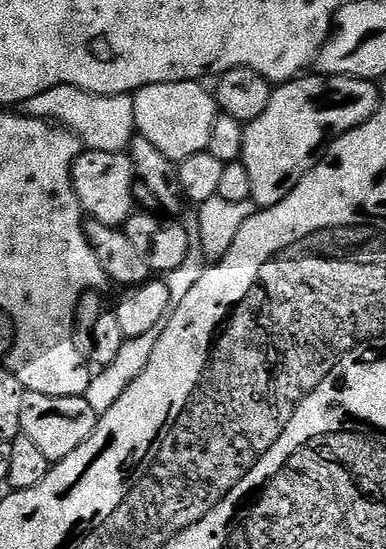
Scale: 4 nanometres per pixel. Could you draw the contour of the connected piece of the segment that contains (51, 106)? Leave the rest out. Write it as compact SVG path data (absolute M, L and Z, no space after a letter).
M57 86L32 96L24 103L24 112L30 118L42 118L65 126L82 139L83 147L100 152L126 152L136 133L136 108L129 94L93 94L75 86Z

